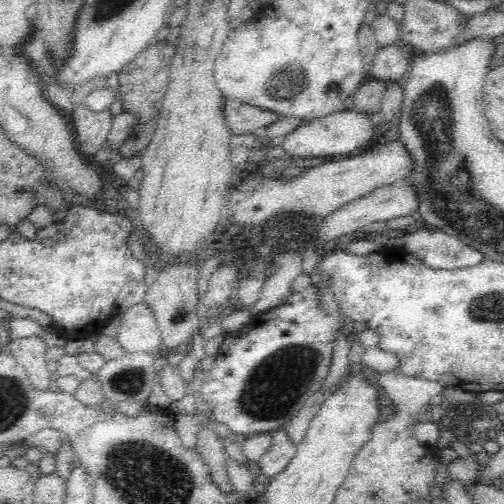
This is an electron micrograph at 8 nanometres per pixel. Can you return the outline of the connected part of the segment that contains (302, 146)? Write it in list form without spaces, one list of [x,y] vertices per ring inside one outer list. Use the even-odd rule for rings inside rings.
[[[351,109],[333,112],[319,119],[304,121],[280,141],[287,158],[298,160],[304,157],[332,156],[332,154],[346,154],[354,152],[356,148],[363,148],[366,142],[373,141],[382,131],[377,118],[370,118],[366,113],[358,113]]]

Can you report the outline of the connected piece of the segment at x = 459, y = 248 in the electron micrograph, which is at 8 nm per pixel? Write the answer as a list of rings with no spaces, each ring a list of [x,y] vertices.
[[[418,230],[410,234],[403,249],[434,270],[470,268],[485,260],[478,250],[440,230]]]

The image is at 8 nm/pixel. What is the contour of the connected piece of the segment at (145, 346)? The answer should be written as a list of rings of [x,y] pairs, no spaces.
[[[144,302],[124,310],[122,322],[115,340],[124,354],[156,352],[161,345],[161,333],[150,307]]]

